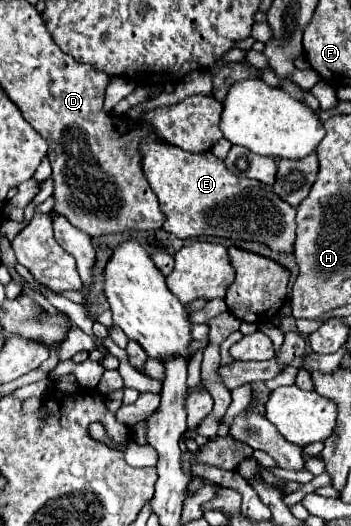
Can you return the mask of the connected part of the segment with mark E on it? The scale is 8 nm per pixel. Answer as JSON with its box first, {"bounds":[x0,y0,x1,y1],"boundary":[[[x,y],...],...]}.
{"bounds":[140,129,296,251],"boundary":[[[152,129],[142,137],[140,145],[142,171],[154,189],[160,211],[164,213],[164,231],[178,239],[214,235],[226,239],[262,241],[276,251],[290,251],[296,239],[296,209],[282,201],[274,189],[256,179],[240,179],[232,175],[224,161],[212,151],[190,153],[162,141]]]}

